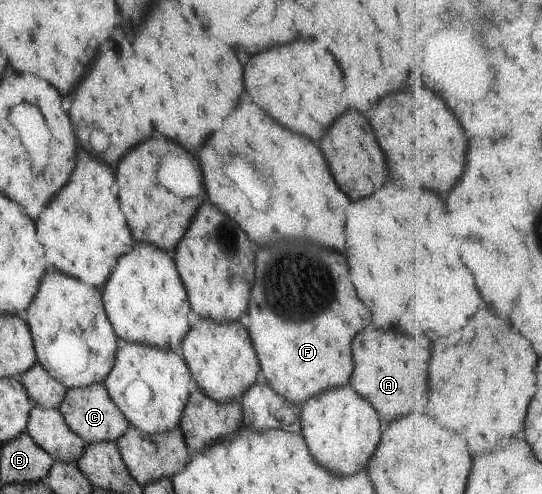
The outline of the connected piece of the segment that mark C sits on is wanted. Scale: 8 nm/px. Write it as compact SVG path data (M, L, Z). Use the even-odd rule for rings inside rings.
M94 382L82 388L66 388L57 410L62 414L66 426L71 432L82 438L85 446L90 442L101 442L102 440L115 442L118 436L122 436L122 432L128 428L129 424L122 412L118 411L118 406L110 399L103 382Z

